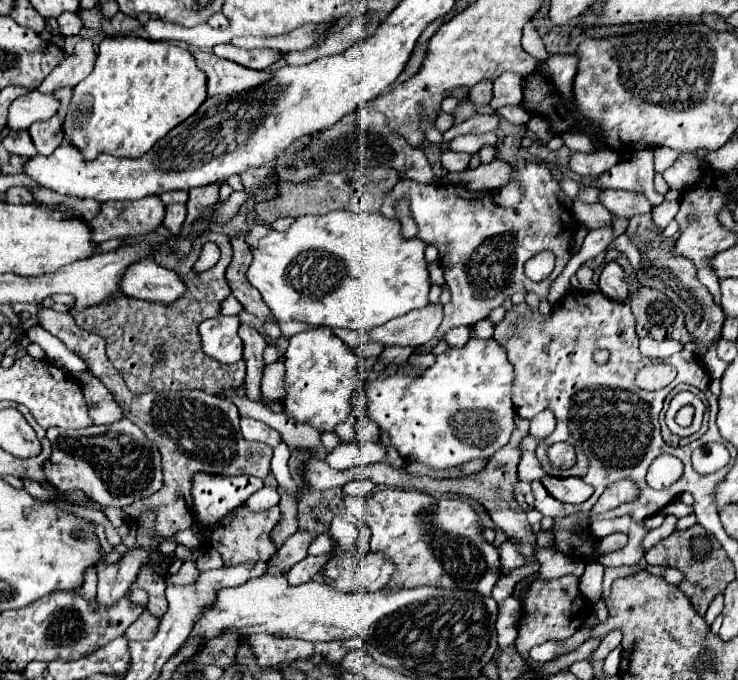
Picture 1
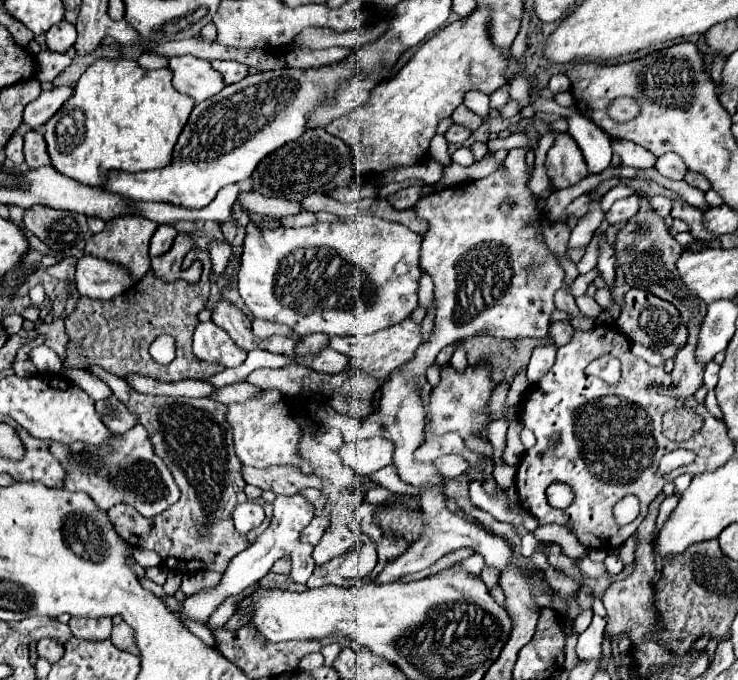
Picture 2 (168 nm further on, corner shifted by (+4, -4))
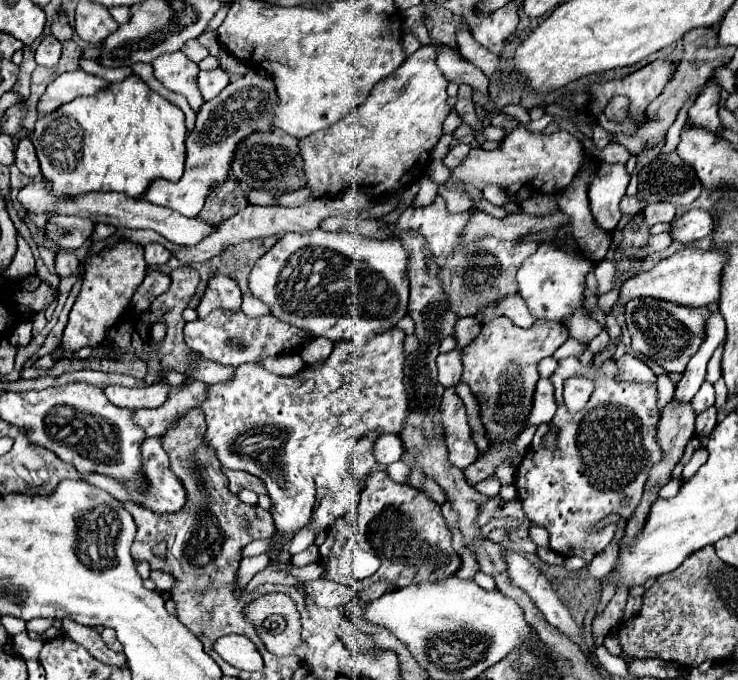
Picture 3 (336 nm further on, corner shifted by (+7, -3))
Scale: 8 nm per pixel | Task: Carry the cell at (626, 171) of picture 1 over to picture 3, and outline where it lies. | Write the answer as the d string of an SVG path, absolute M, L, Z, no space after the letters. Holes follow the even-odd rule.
M652 203L644 209L644 219L648 225L656 223L670 223L674 219L674 207L672 203Z

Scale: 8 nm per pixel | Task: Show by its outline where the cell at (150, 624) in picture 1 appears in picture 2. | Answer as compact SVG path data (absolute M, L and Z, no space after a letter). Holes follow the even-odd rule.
M117 624L113 626L111 632L111 642L113 646L117 646L119 650L125 650L129 654L135 654L135 644L131 644L131 628L127 628L127 624Z

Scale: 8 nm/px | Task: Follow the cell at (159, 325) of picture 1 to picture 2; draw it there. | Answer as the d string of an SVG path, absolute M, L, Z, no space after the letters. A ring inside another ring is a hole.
M191 250L185 260L183 260L183 270L187 270L195 260L201 262L203 272L201 272L201 280L197 284L189 284L185 280L177 280L175 284L163 284L159 280L155 280L155 276L151 276L151 272L147 272L147 276L137 282L135 286L131 286L127 292L123 292L121 296L113 298L113 300L95 300L95 298L85 298L81 296L81 300L77 302L75 310L65 318L65 330L67 330L68 345L66 349L66 358L64 365L70 365L74 368L88 370L90 365L97 364L101 368L105 368L111 374L117 376L127 376L127 374L143 374L143 376L151 376L155 380L161 382L179 382L179 380L187 380L187 378L209 378L217 372L223 372L225 368L221 364L209 364L199 360L193 350L191 350L191 336L193 330L197 326L197 314L205 308L207 298L209 298L209 272L211 272L211 258L207 252L201 250ZM159 334L169 334L175 338L177 342L177 358L169 364L169 366L161 366L157 364L151 354L149 354L149 346L151 342L159 336Z

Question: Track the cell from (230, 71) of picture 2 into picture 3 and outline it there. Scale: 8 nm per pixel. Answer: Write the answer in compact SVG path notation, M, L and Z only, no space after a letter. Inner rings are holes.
M210 69L210 71L200 71L198 73L198 87L202 91L204 101L216 97L230 81L230 73L224 69Z

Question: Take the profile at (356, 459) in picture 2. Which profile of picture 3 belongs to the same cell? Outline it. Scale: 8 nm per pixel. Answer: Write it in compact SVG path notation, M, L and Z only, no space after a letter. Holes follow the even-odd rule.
M380 435L374 441L374 459L376 463L382 465L390 465L394 461L398 461L402 455L402 441L398 435Z

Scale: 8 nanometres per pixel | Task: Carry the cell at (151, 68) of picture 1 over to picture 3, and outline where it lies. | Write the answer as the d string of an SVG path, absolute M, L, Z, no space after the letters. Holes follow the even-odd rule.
M130 75L120 83L110 83L94 97L76 97L56 111L36 121L32 143L36 147L42 175L52 181L54 195L80 195L86 191L122 191L140 197L156 179L178 181L184 171L184 113L174 103L160 97L138 75Z

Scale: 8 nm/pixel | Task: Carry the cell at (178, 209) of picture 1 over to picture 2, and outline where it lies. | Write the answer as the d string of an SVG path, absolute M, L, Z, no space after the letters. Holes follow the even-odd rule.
M161 224L157 228L157 232L153 234L151 238L151 248L149 248L149 256L155 258L155 256L161 256L167 252L167 248L171 248L173 240L177 236L177 230L171 226L171 224Z

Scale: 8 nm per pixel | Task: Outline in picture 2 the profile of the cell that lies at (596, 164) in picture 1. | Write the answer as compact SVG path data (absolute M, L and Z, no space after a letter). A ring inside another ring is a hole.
M567 132L557 134L555 144L547 152L545 168L553 188L569 188L588 175L583 154L577 142Z

